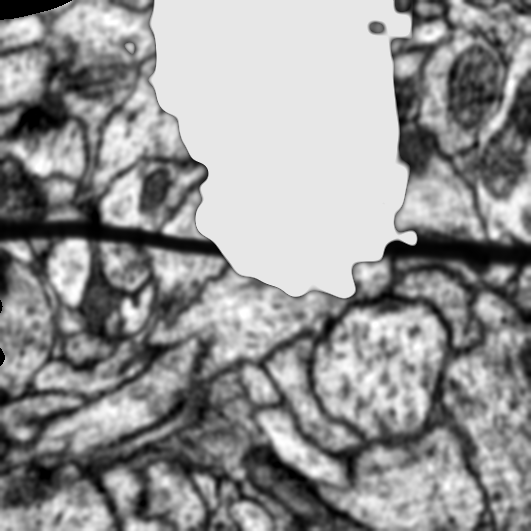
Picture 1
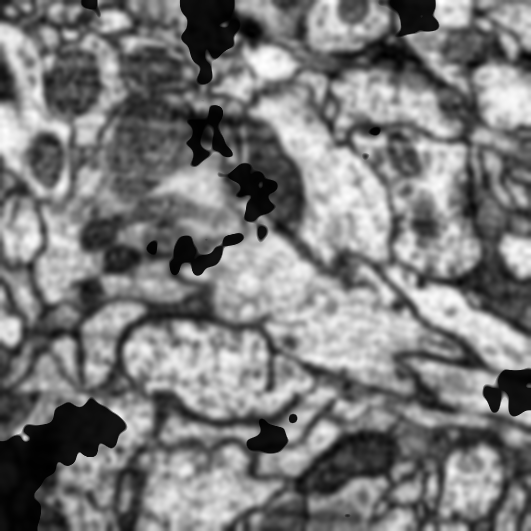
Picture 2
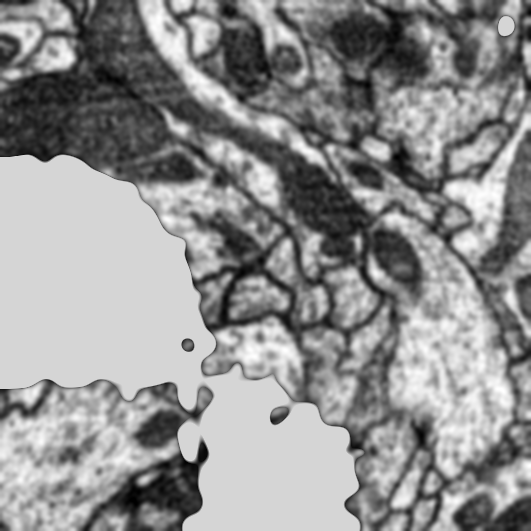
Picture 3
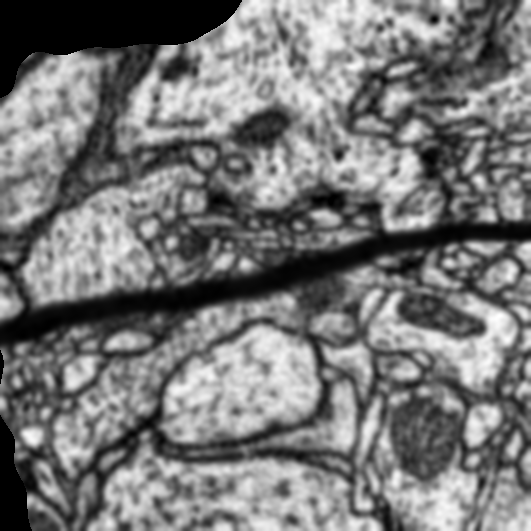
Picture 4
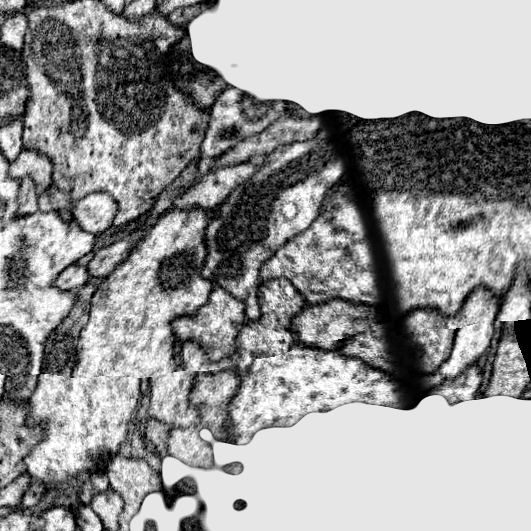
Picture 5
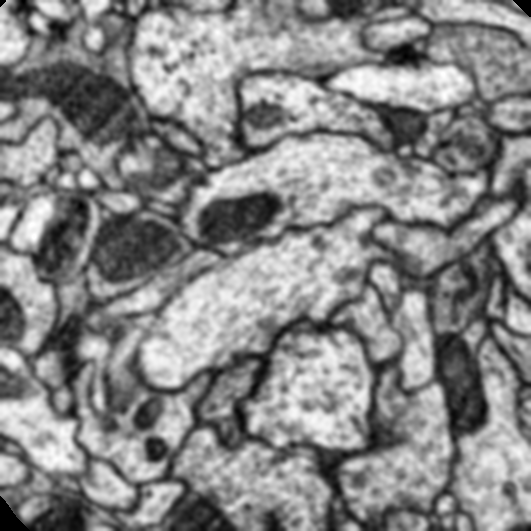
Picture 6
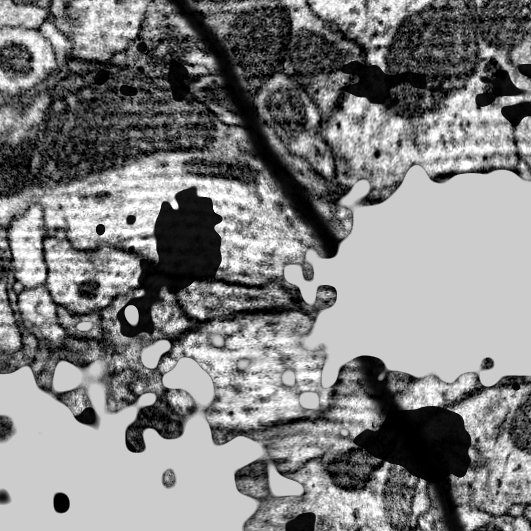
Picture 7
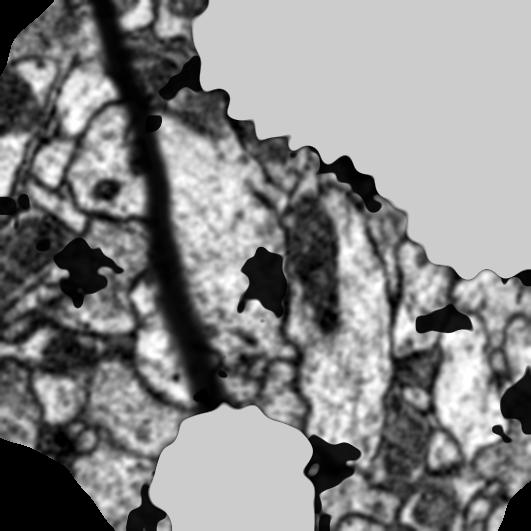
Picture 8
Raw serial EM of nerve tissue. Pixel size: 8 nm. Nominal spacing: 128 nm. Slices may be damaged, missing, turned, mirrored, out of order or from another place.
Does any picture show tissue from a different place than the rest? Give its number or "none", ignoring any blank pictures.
4

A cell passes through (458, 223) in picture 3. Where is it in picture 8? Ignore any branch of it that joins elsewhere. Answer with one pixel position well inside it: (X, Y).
(443, 451)

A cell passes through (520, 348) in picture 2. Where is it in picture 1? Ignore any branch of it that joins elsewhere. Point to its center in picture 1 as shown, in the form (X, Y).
(133, 314)

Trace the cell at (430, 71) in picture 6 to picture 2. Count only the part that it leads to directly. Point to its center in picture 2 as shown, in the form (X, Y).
(519, 253)

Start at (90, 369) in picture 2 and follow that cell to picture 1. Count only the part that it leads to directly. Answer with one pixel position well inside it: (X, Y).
(447, 295)

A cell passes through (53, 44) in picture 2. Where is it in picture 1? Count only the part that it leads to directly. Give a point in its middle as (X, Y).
(503, 30)

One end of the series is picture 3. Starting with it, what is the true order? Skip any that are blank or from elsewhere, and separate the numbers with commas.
3, 5, 7, 8, 6, 1, 2

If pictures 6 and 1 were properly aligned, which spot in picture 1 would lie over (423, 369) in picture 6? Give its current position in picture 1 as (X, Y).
(298, 467)

